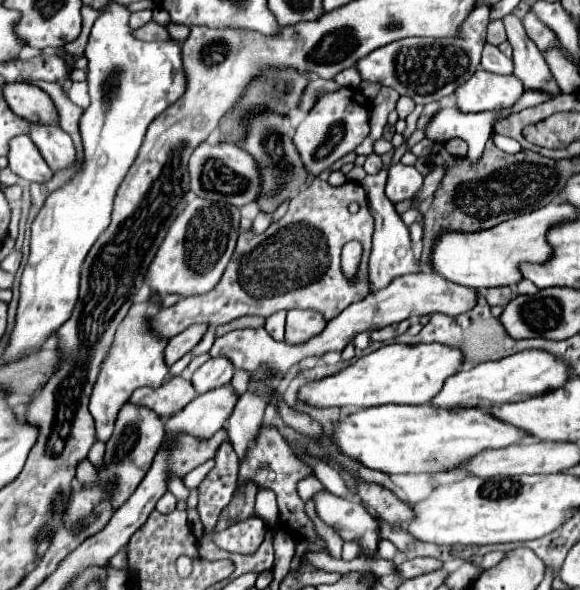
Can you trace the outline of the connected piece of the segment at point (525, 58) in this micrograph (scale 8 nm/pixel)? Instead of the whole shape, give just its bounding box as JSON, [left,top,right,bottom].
[504,16,558,94]

